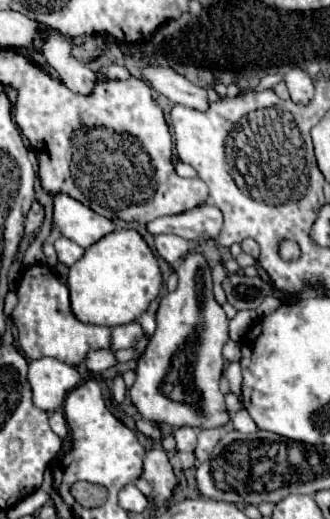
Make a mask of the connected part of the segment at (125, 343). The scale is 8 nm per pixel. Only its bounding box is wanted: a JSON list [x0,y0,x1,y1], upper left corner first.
[111,321,143,349]

